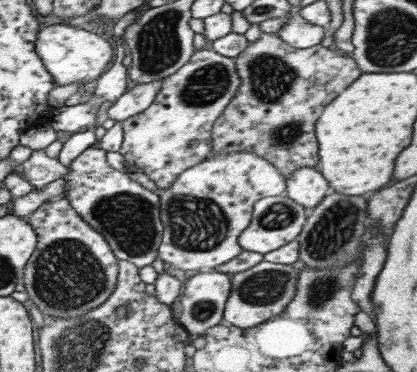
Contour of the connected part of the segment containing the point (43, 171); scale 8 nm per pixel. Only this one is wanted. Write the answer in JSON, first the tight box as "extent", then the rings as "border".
{"extent":[20,149,69,189],"border":[[[42,149],[31,151],[31,155],[20,163],[20,168],[22,168],[21,177],[37,189],[63,178],[69,171],[58,162],[57,157],[48,158]]]}

